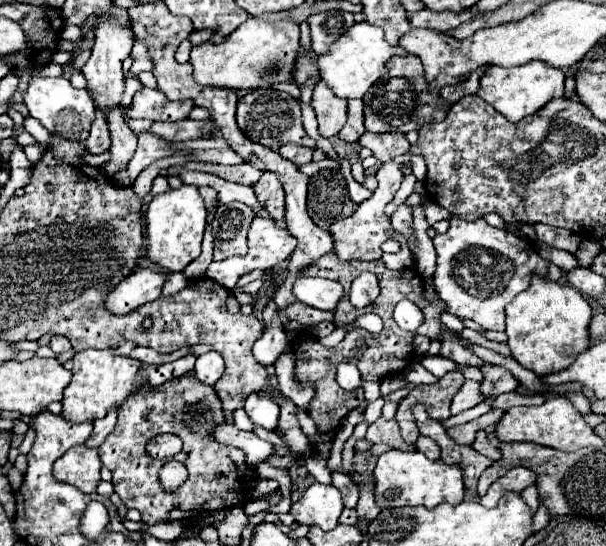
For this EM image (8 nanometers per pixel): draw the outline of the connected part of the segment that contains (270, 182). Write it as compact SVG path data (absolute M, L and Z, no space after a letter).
M265 172L259 182L253 186L259 204L273 216L273 220L283 220L285 214L285 192L279 178L271 172Z

